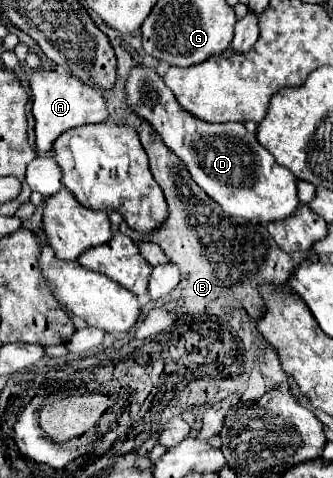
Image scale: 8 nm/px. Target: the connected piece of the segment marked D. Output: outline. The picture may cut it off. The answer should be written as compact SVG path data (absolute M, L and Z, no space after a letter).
M135 66L125 80L127 106L151 124L163 144L181 158L195 184L227 214L248 222L263 223L287 218L295 212L299 204L297 178L289 168L279 166L257 142L255 134L249 136L243 124L209 124L189 114L179 106L173 92L153 68Z

